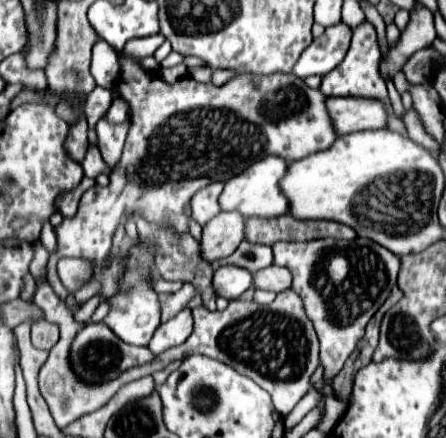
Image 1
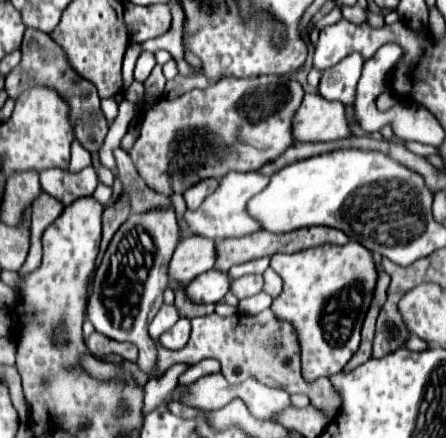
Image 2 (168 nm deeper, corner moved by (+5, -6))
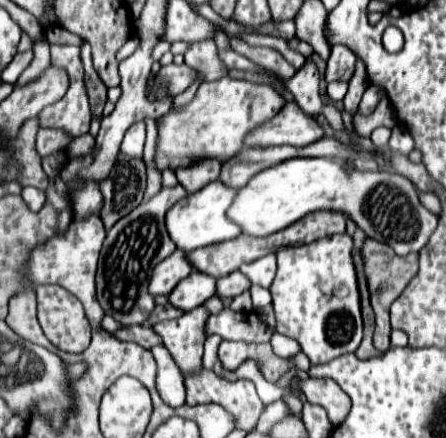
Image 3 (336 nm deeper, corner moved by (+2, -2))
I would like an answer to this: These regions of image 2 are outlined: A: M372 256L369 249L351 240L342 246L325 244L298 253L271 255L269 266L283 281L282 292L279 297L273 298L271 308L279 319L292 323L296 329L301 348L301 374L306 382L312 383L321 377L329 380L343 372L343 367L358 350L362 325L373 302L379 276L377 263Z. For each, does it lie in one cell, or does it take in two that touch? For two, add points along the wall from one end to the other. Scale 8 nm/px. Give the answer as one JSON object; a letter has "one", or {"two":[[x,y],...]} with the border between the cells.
{"A":"one"}

